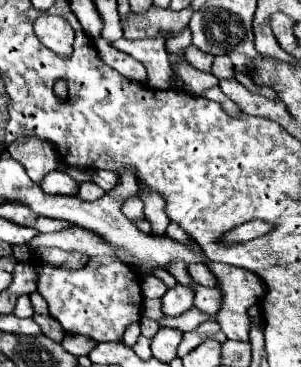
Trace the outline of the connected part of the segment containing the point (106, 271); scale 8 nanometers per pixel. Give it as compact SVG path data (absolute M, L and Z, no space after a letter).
M114 260L108 266L92 266L90 262L80 270L66 270L66 268L52 268L38 264L38 292L46 298L50 306L50 316L56 318L66 334L82 334L90 336L96 342L118 342L122 340L124 330L140 320L142 312L142 294L140 294L140 276L134 268Z

